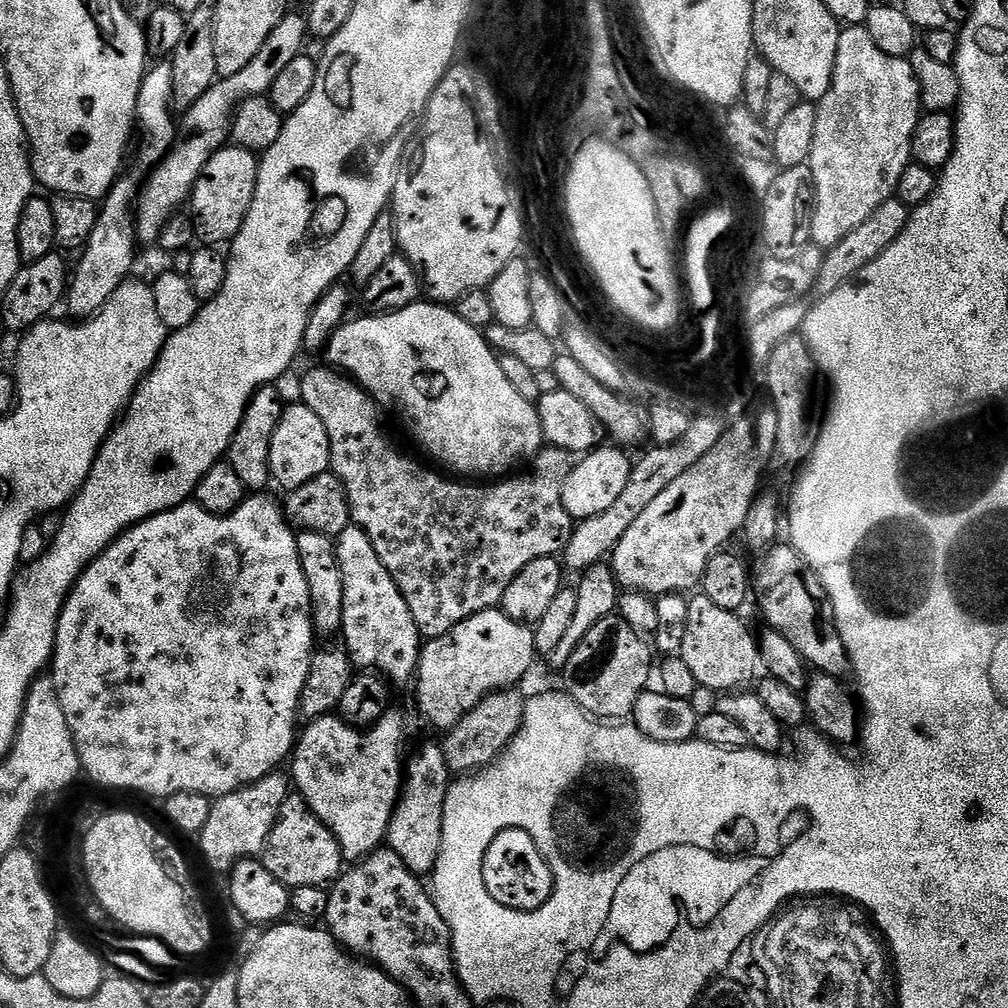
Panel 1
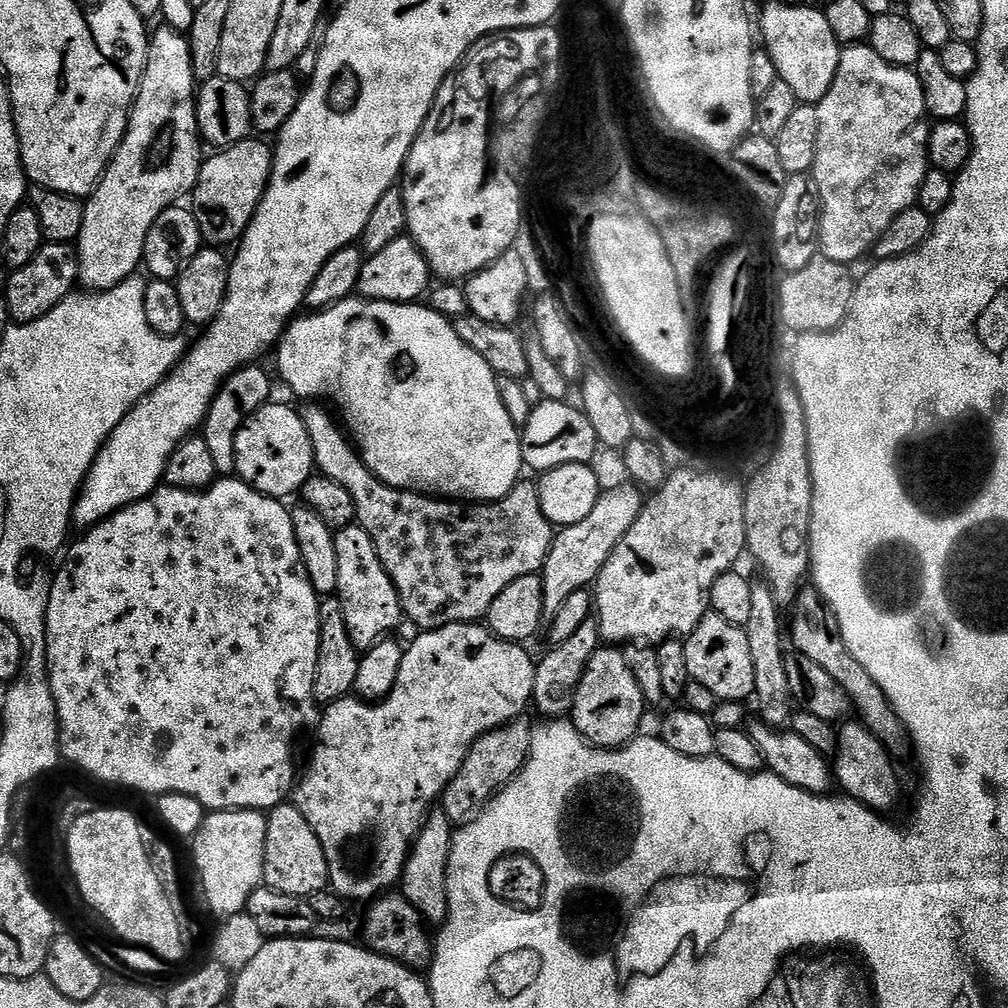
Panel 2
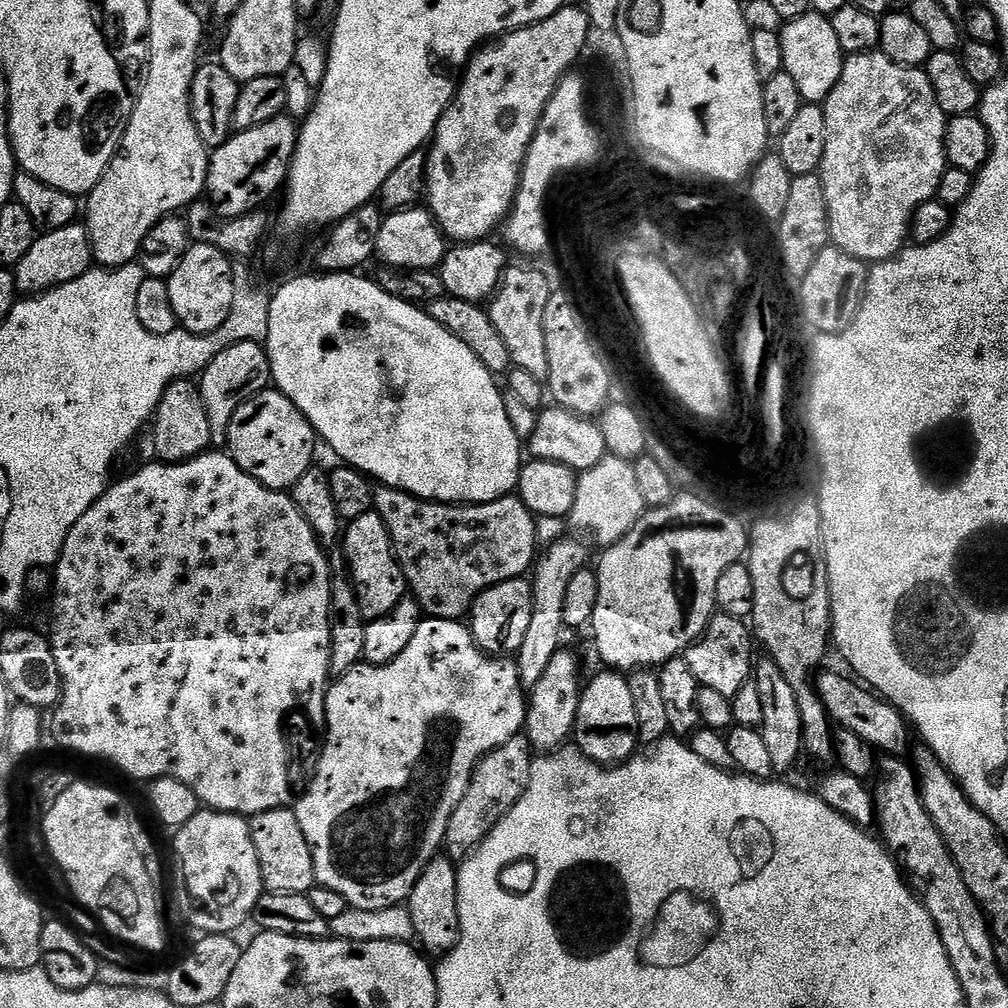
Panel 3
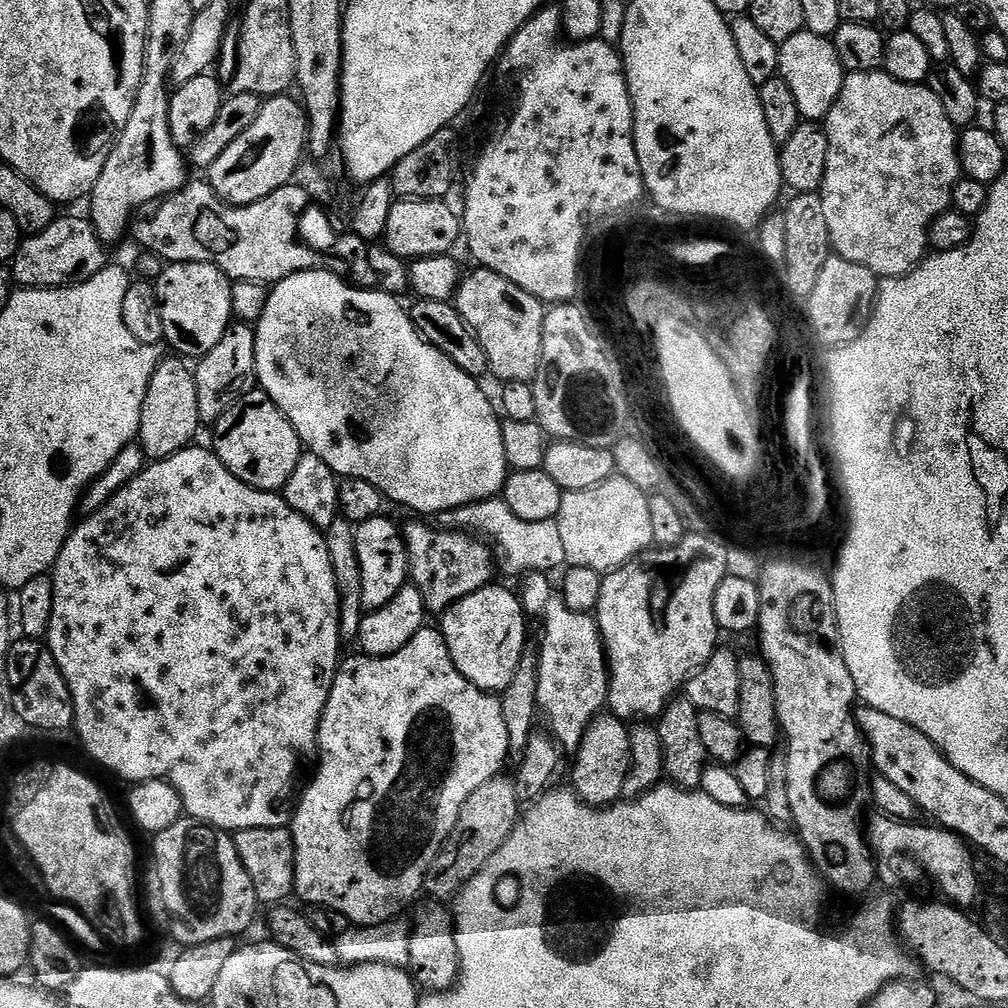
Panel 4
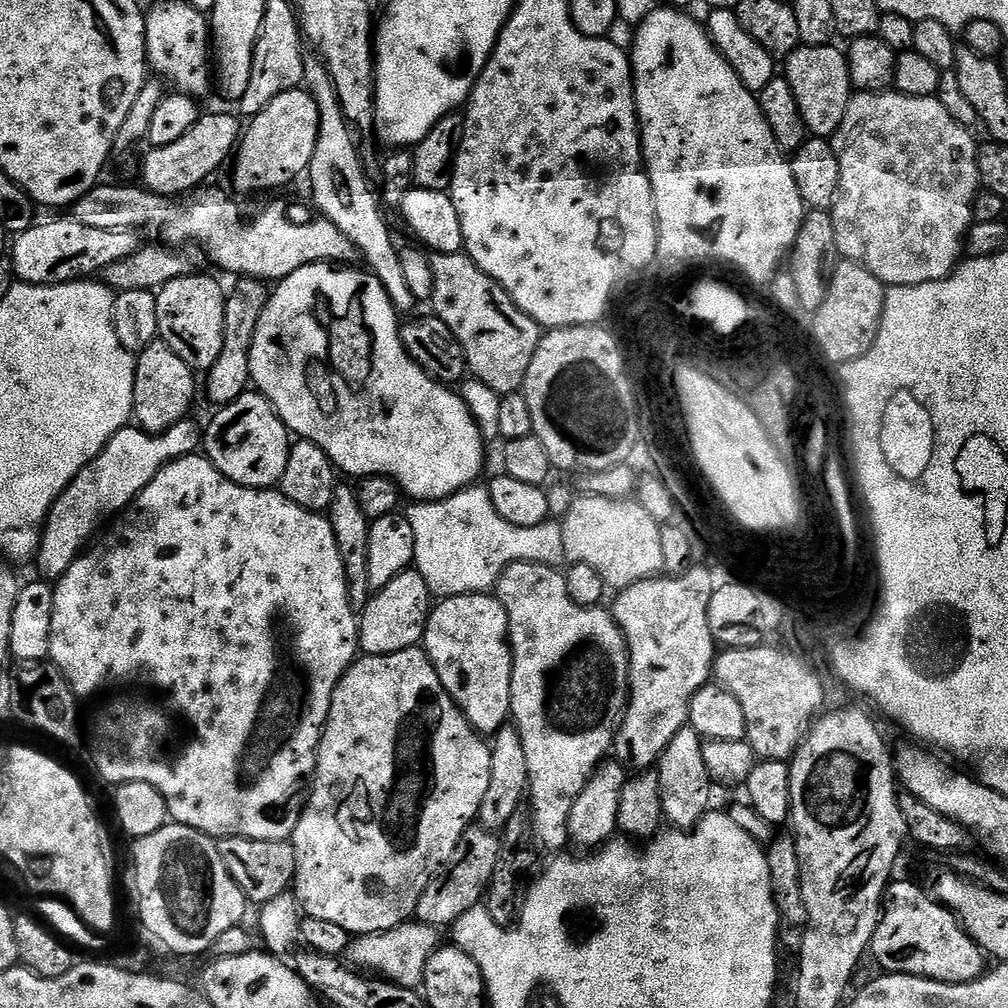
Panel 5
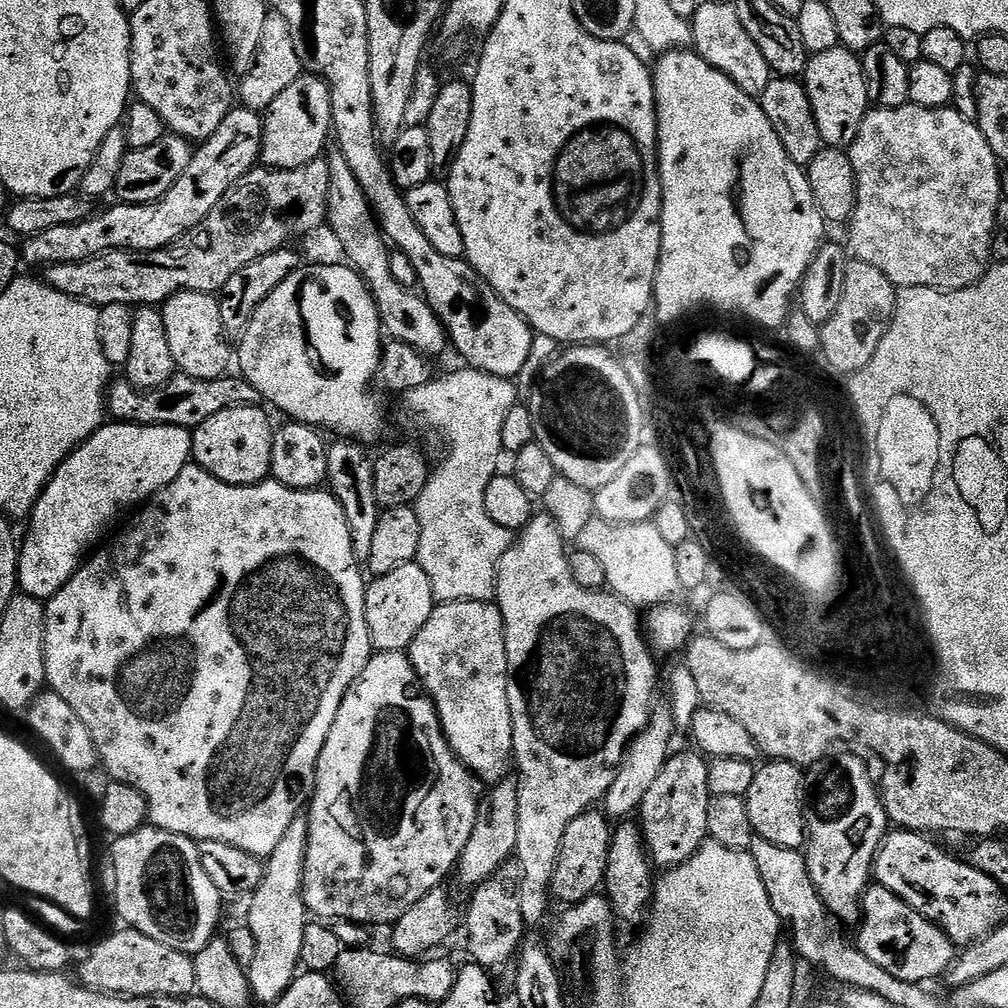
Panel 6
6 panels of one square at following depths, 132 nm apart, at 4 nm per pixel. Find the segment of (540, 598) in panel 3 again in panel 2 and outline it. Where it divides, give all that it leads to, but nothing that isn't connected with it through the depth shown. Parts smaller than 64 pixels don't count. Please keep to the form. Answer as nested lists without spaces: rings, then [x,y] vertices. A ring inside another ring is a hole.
[[[627,483],[620,484],[609,492],[608,489],[601,491],[600,501],[596,503],[594,510],[590,510],[590,514],[586,514],[586,518],[582,518],[582,522],[574,522],[553,535],[542,569],[544,607],[549,613],[555,614],[571,592],[587,589],[595,581],[614,546],[644,509],[645,493],[635,483]]]

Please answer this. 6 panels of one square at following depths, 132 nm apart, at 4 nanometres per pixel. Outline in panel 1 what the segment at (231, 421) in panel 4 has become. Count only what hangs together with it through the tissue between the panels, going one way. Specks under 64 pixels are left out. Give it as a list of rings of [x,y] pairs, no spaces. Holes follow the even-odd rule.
[[[303,402],[288,404],[282,418],[276,423],[274,438],[270,442],[270,462],[268,475],[284,487],[291,490],[310,482],[310,478],[329,471],[332,463],[330,454],[330,438],[326,434],[326,426],[322,426],[322,418],[314,414]]]

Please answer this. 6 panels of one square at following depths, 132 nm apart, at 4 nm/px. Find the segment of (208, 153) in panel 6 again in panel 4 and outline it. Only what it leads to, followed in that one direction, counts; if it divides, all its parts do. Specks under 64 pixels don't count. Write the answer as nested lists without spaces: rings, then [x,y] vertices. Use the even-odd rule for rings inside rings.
[[[61,215],[46,230],[21,239],[18,254],[10,262],[12,279],[20,288],[73,288],[75,284],[85,284],[94,274],[109,267],[109,249],[98,238],[91,219],[80,216]]]

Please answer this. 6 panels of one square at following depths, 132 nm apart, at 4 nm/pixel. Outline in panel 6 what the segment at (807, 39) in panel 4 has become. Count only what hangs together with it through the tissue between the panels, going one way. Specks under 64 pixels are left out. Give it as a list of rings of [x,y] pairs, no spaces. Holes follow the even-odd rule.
[[[843,46],[812,56],[803,70],[802,83],[808,91],[821,141],[829,148],[847,149],[858,134],[858,126],[862,126],[864,113],[870,108],[861,57]]]

